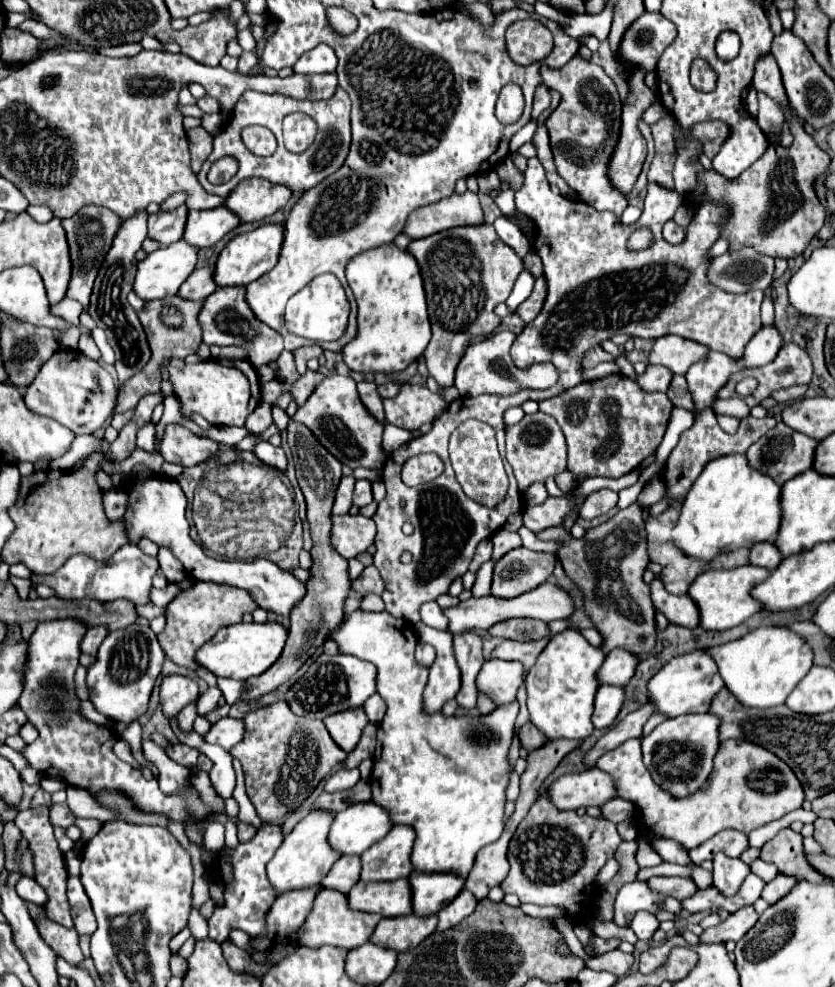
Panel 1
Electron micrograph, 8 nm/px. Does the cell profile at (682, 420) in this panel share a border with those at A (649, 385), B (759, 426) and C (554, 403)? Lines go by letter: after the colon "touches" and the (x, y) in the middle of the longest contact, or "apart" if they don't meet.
A: apart
B: touches (677, 442)
C: touches (665, 429)

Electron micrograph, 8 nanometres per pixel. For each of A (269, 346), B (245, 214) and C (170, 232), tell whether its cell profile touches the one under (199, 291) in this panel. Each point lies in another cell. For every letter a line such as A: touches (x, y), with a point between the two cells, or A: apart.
A: touches (211, 293)
B: apart
C: apart

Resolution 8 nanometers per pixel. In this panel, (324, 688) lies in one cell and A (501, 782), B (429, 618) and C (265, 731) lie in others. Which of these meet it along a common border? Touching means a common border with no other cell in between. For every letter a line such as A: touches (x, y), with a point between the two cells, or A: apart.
A: touches (366, 661)
B: apart
C: touches (298, 714)

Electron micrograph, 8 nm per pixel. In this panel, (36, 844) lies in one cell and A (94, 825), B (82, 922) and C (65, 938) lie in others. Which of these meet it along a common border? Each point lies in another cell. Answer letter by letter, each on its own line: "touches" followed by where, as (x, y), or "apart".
A: apart
B: touches (68, 902)
C: touches (57, 923)

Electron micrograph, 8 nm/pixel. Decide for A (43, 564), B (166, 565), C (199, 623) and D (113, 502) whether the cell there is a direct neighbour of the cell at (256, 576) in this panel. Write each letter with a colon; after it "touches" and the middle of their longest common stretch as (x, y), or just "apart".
A: touches (125, 530)
B: touches (177, 558)
C: touches (231, 585)
D: touches (127, 501)

